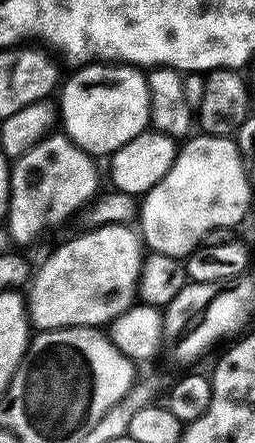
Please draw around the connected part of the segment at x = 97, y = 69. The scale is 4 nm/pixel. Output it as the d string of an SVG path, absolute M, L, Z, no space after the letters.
M94 63L76 70L77 73L69 82L59 89L59 121L65 124L63 133L83 152L94 158L108 158L123 143L131 143L135 135L146 132L149 120L149 83L146 74L140 68L130 67L120 63Z

